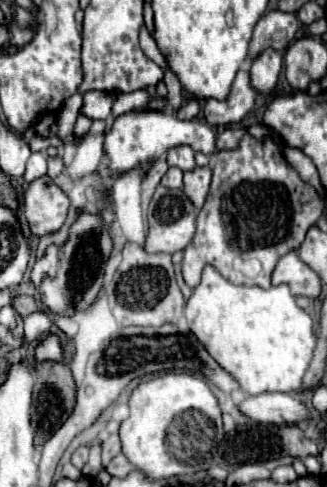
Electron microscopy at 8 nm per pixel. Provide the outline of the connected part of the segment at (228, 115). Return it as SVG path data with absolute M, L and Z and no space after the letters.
M238 71L234 83L232 83L232 91L224 101L218 99L208 99L204 103L204 119L210 125L230 125L230 123L238 123L242 121L250 109L254 107L256 101L256 89L250 85L250 73L248 71Z

